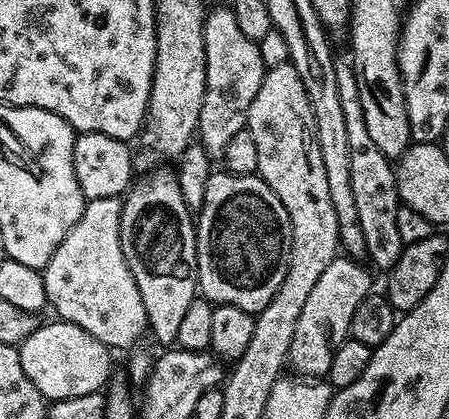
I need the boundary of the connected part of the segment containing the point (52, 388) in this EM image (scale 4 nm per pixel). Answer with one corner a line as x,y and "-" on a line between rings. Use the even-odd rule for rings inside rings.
43,323
42,328
17,346
20,366
24,366
24,374
32,386
36,386
38,393
50,402
102,392
112,371
111,349
80,326
53,323

